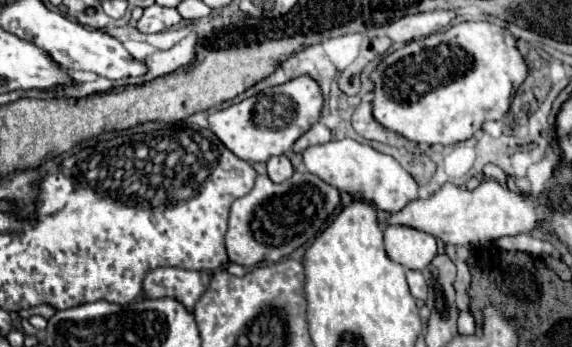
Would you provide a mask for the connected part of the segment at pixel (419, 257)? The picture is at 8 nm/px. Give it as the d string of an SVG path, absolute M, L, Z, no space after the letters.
M387 226L383 232L387 256L409 270L423 270L437 254L437 240L425 232L405 226Z

